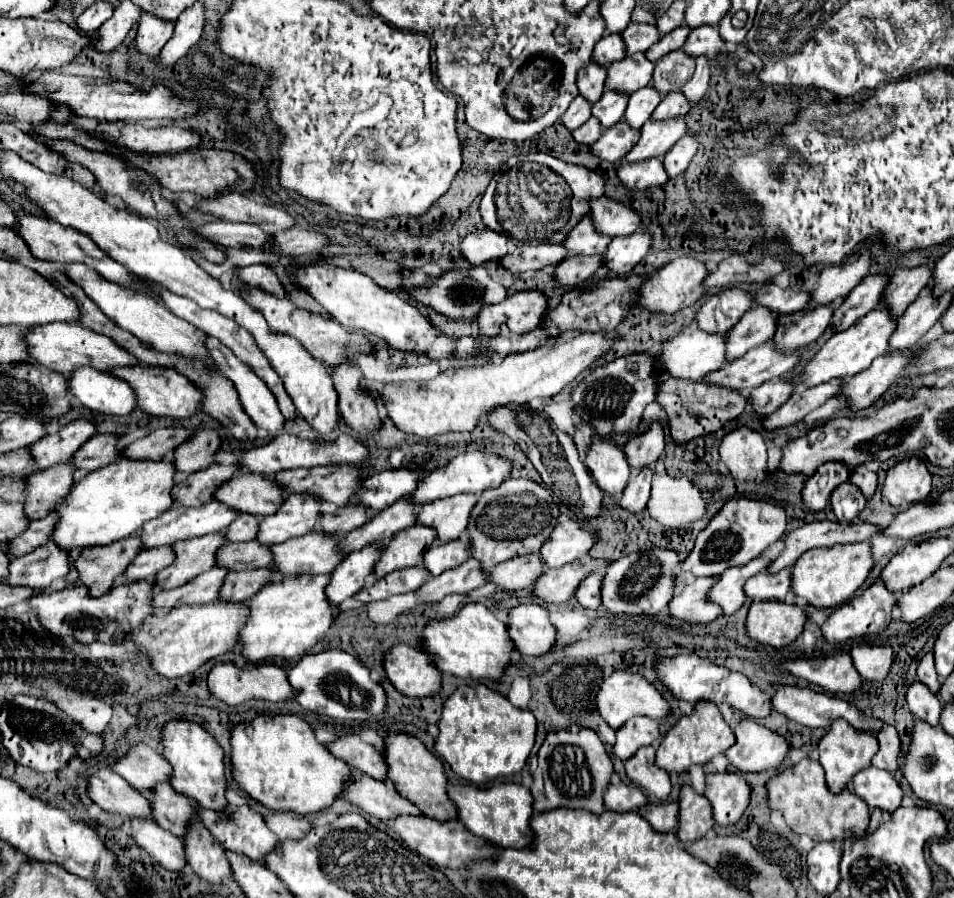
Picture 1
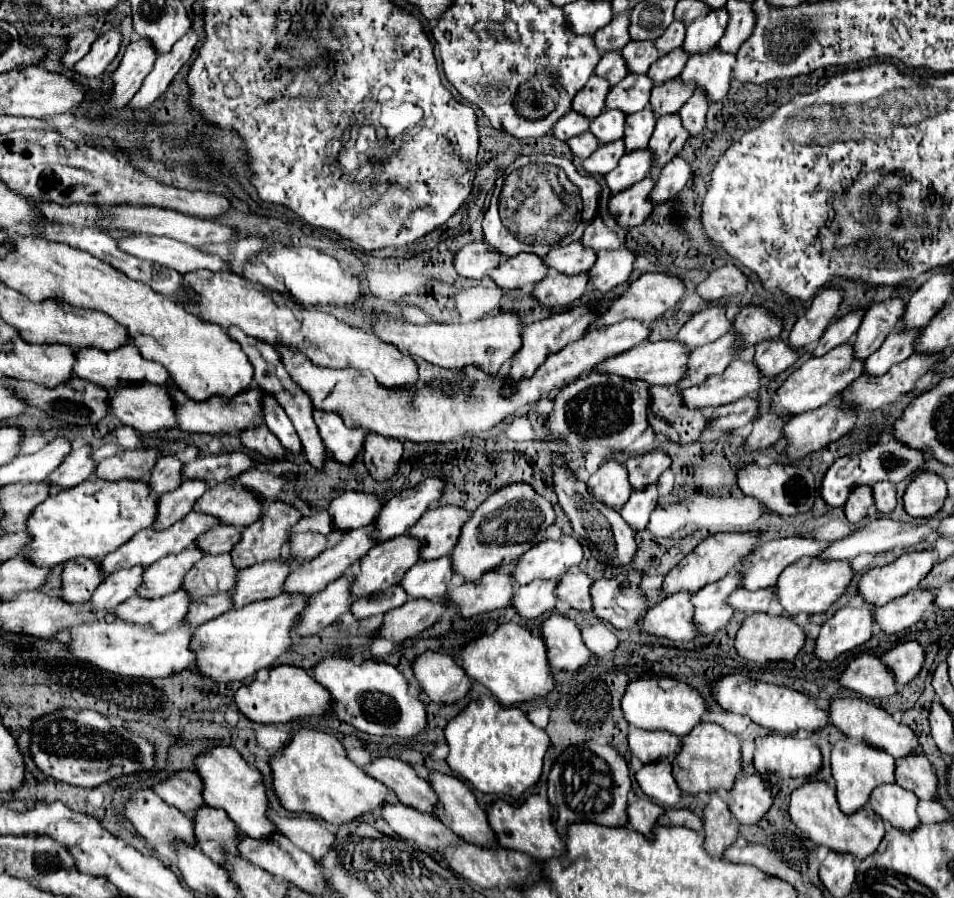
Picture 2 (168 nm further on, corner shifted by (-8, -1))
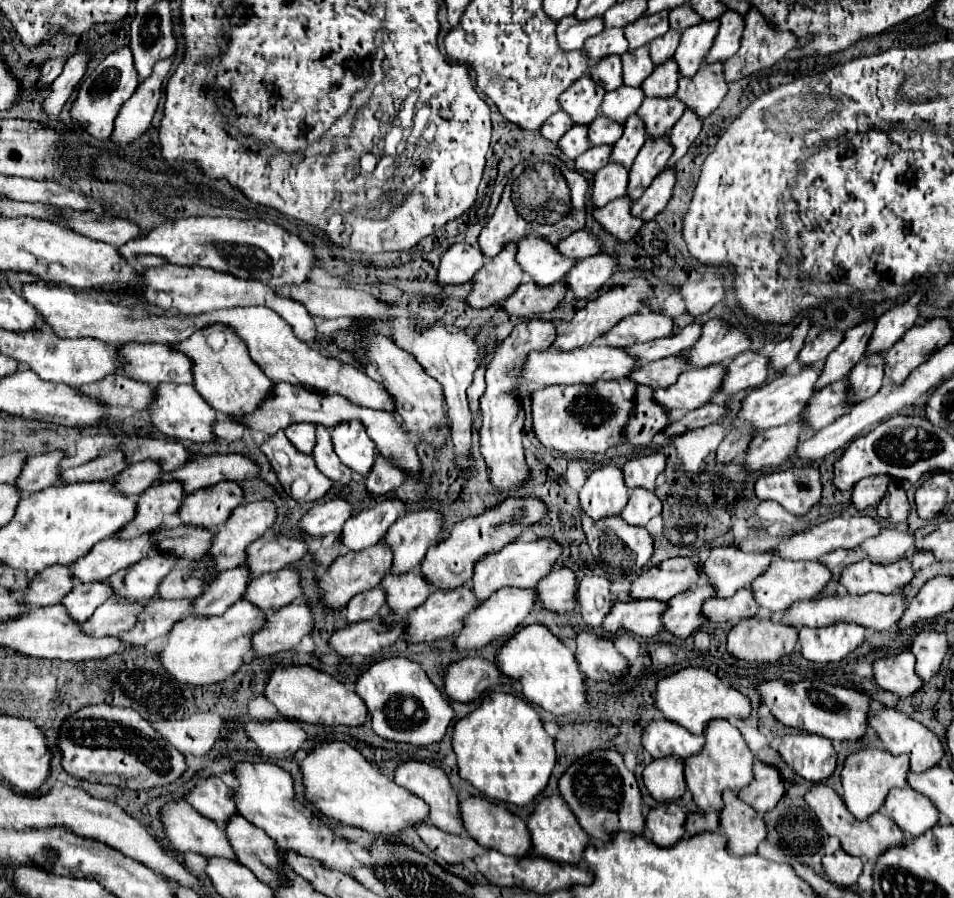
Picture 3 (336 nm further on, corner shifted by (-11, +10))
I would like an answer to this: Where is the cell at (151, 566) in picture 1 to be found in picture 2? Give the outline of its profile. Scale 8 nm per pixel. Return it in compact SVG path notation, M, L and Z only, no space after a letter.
M138 565L136 569L120 569L120 573L112 573L112 577L106 577L104 583L96 589L96 593L90 599L92 609L102 613L114 609L116 605L124 603L128 597L136 595L142 575L144 569L140 569Z

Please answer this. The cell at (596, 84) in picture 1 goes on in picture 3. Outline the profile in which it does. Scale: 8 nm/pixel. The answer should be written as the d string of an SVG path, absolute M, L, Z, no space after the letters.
M591 76L579 78L569 90L565 90L559 98L563 112L569 114L573 124L591 124L599 116L599 106L605 96L603 86L595 84Z

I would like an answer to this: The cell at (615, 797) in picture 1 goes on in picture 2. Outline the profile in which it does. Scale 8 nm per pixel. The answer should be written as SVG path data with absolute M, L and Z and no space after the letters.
M636 797L636 799L632 799L628 803L626 813L628 813L628 825L632 829L636 829L636 831L640 831L644 835L650 835L652 833L652 827L656 825L656 819L664 813L664 807L652 803L646 797L644 799Z

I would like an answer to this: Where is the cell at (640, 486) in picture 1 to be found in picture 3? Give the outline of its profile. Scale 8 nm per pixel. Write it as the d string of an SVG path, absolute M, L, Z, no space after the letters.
M635 488L631 490L629 502L621 512L621 518L633 526L645 526L651 518L659 514L661 514L661 500L645 488Z

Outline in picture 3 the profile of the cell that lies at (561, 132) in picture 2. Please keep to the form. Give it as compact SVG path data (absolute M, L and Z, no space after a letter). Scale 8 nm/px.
M559 110L559 112L553 114L551 118L547 118L547 122L541 126L541 134L543 134L543 138L547 138L549 142L559 142L561 136L563 136L571 126L573 126L571 118L569 118L563 110Z

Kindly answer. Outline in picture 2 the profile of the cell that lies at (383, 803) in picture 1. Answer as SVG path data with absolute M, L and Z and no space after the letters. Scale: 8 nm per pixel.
M386 801L382 805L382 819L404 839L416 841L420 847L430 847L442 851L446 845L454 845L460 841L438 817L430 813L420 813L418 809L410 809L400 801Z

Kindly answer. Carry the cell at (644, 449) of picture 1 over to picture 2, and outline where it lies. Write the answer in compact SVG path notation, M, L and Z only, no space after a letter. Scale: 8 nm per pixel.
M654 449L646 455L630 457L626 463L626 469L630 473L630 485L634 489L642 489L650 483L656 483L658 477L670 467L670 463L672 463L670 455L662 449Z

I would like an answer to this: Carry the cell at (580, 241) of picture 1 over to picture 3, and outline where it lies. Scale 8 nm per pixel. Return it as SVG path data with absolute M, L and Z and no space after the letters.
M531 234L517 242L515 260L537 286L551 286L561 282L575 266L575 260L561 256L553 244Z

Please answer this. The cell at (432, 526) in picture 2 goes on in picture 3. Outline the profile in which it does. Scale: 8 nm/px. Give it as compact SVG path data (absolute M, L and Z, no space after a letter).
M435 510L407 512L387 530L383 542L393 550L391 574L405 574L419 568L429 546L441 536L443 518Z

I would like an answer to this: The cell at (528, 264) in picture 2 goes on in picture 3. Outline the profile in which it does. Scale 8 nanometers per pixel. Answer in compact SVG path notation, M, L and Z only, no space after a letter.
M507 244L501 254L497 254L491 262L487 260L471 278L473 290L465 298L465 304L475 310L497 306L503 298L517 290L521 276L521 266L515 262L515 244Z

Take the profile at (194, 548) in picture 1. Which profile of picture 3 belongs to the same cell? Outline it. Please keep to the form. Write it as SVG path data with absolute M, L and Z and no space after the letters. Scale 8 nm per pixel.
M151 552L147 558L143 558L143 562L135 562L135 566L113 574L107 582L117 598L125 598L131 602L149 600L155 596L157 586L165 578L165 574L173 570L175 562L177 558L171 554Z

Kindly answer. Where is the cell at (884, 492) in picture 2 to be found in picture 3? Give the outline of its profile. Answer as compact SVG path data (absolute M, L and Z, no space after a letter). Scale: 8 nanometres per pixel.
M897 480L891 482L887 496L877 506L877 516L883 518L885 522L891 522L891 524L899 524L899 522L907 520L909 500L907 500L905 488L901 486L901 482L897 482Z

